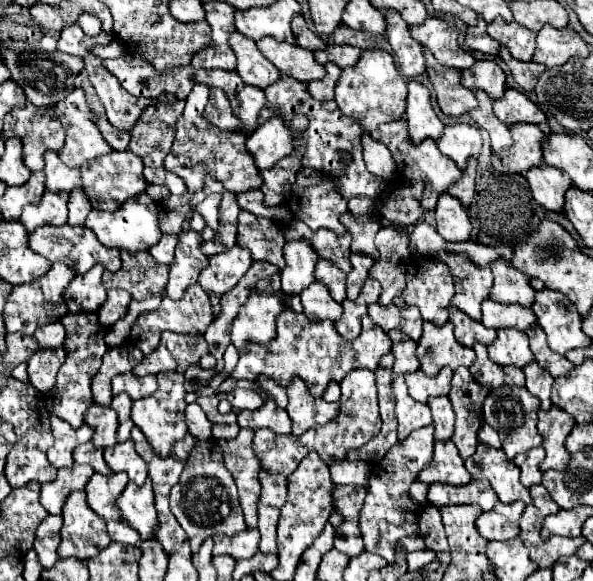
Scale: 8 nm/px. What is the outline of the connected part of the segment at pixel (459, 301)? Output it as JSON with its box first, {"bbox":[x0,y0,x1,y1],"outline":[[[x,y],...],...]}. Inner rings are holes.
{"bbox":[435,253,493,321],"outline":[[[443,253],[435,255],[435,259],[447,263],[451,269],[453,285],[455,285],[455,297],[453,305],[459,307],[469,317],[481,321],[481,301],[489,297],[489,291],[493,287],[493,275],[489,267],[475,267],[467,255],[455,255],[455,253]]]}

